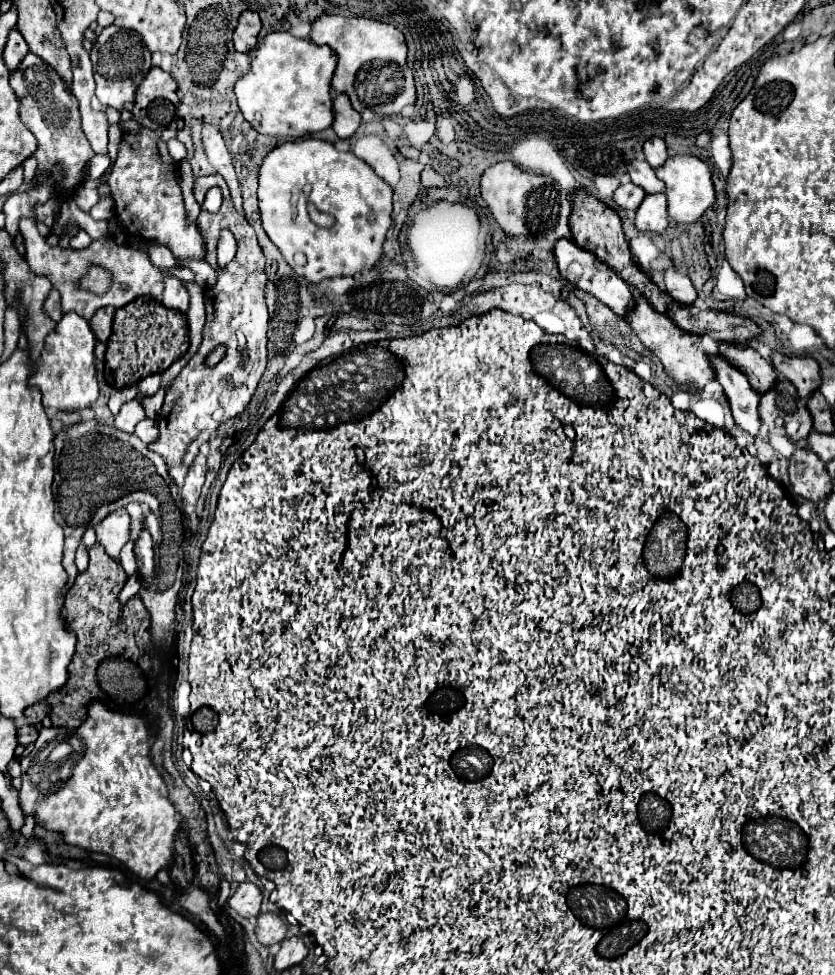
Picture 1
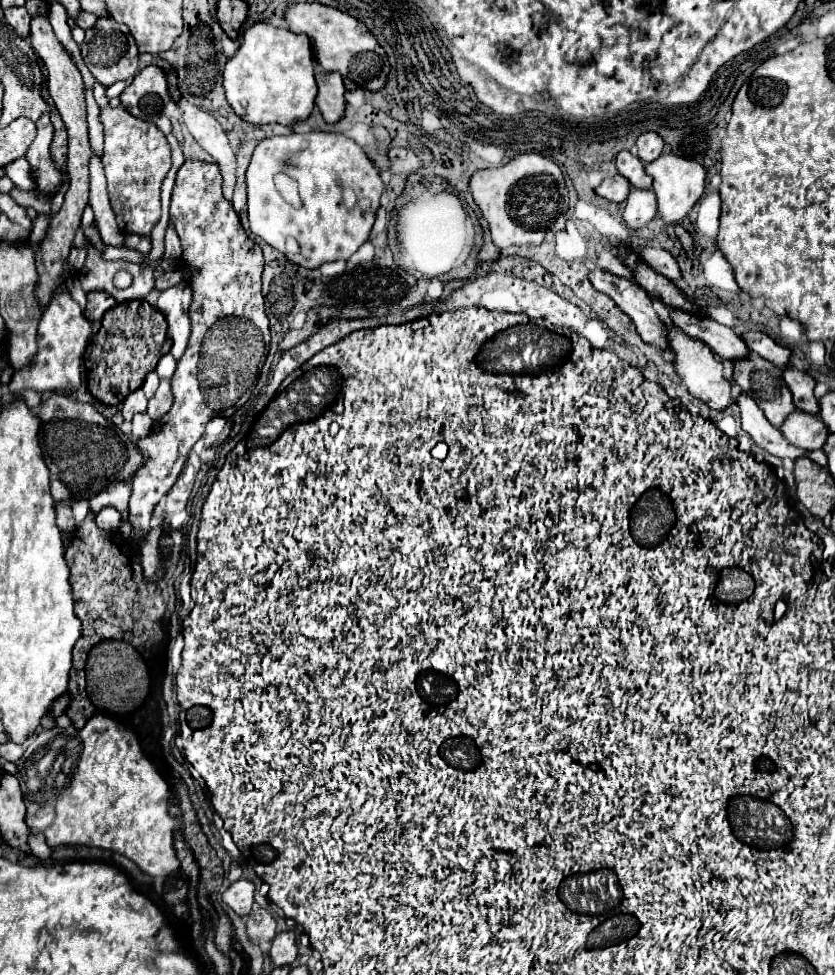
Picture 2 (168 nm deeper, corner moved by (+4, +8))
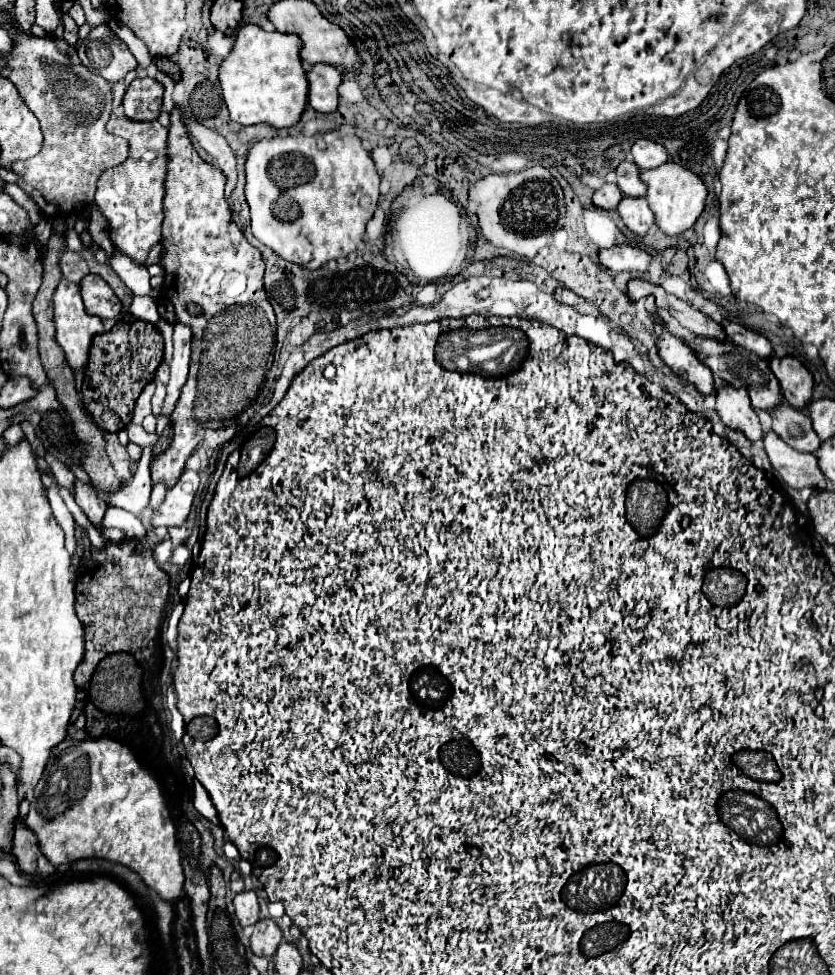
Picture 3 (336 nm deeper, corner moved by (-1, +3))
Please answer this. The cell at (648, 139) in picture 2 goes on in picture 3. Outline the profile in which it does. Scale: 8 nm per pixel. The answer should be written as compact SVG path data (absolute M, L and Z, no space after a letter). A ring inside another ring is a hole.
M639 138L633 148L633 158L635 158L635 164L641 168L641 170L649 170L649 168L657 168L661 166L663 162L667 162L667 150L663 144L657 144L653 140L647 140L647 138Z

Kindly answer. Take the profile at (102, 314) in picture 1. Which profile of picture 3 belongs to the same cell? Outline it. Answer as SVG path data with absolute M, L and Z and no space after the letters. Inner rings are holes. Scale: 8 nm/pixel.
M87 274L81 280L79 288L81 288L81 296L83 296L87 312L91 312L93 316L99 316L101 320L121 316L123 304L101 276Z

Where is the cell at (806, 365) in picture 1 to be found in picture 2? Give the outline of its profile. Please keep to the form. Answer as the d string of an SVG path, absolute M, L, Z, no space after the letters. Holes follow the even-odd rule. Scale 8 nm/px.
M746 331L740 335L742 341L746 343L746 347L754 353L758 353L760 357L768 359L770 363L778 365L778 367L786 367L790 361L790 349L778 345L774 339L770 339L766 333L760 331Z

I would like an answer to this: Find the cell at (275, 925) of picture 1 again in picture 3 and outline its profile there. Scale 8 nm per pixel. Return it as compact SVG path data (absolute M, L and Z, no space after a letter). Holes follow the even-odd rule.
M263 918L255 924L255 930L251 934L251 950L255 956L273 956L277 946L281 944L283 934L273 918Z

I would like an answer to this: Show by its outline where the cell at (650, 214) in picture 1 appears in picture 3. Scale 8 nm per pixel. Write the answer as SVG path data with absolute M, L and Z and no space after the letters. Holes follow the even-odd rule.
M623 196L617 210L619 210L619 216L623 218L625 226L637 236L645 236L647 230L655 224L655 214L649 208L649 204L645 202L645 198Z

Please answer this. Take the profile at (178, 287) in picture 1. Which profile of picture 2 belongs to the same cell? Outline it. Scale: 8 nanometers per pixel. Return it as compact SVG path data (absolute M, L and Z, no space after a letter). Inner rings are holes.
M170 287L160 293L158 309L164 313L168 323L168 337L172 339L172 357L180 361L180 357L186 351L188 335L190 335L190 319L188 319L188 307L192 301L192 293L188 287Z

